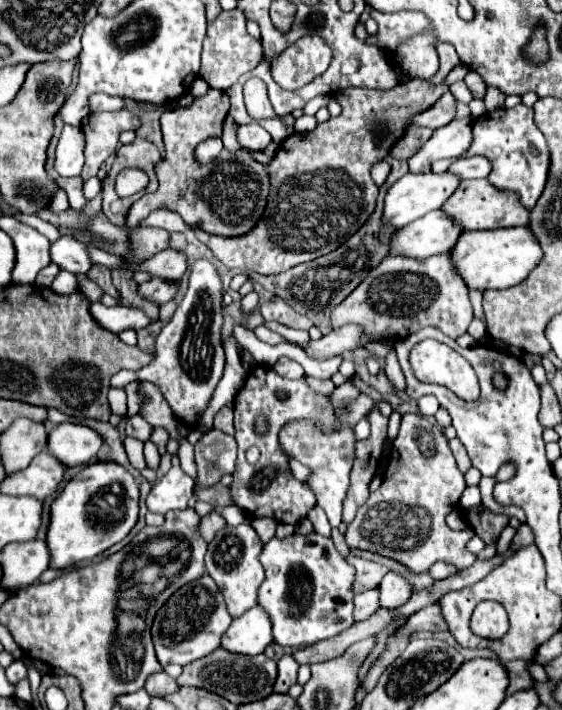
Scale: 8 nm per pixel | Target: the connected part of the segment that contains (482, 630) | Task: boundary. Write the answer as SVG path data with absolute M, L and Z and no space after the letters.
M483 601L477 605L471 617L471 629L479 637L497 639L509 631L509 619L505 617L505 607L497 601Z

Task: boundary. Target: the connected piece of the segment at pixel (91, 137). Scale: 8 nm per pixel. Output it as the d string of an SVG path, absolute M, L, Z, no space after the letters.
M127 109L113 111L113 113L91 113L81 123L85 133L85 167L81 179L87 181L97 175L101 163L117 149L119 133L125 129L137 129L139 117L129 113Z

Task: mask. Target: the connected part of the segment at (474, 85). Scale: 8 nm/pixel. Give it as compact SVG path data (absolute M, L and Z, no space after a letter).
M469 71L467 75L465 75L465 83L467 83L467 87L469 87L469 91L473 93L473 97L475 99L483 99L485 97L485 83L483 83L483 79L475 73L475 71Z

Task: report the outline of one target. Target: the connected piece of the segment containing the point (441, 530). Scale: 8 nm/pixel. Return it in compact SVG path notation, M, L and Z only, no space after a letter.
M407 413L393 441L383 483L371 493L365 505L359 507L347 527L345 541L351 549L371 551L407 563L413 573L423 573L429 567L427 563L437 561L465 563L467 569L475 563L475 555L465 549L473 537L473 528L467 526L462 531L451 531L445 525L445 515L458 506L465 487L465 477L457 469L457 461L441 429L421 415Z

